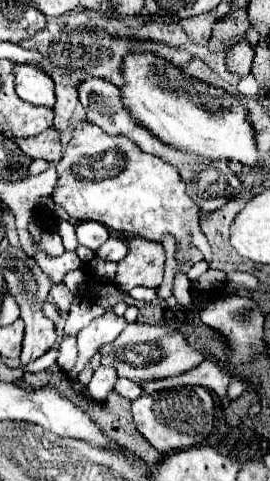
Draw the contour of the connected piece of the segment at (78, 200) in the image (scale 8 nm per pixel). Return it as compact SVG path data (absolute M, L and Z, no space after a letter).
M80 121L56 169L58 185L52 197L70 217L78 221L94 219L112 231L140 235L152 241L160 241L162 233L172 233L178 241L178 261L190 259L190 245L196 245L204 253L204 259L210 261L212 249L206 235L200 231L200 209L186 191L188 183L180 177L176 167L156 155L144 153L126 135L108 135L98 125Z

